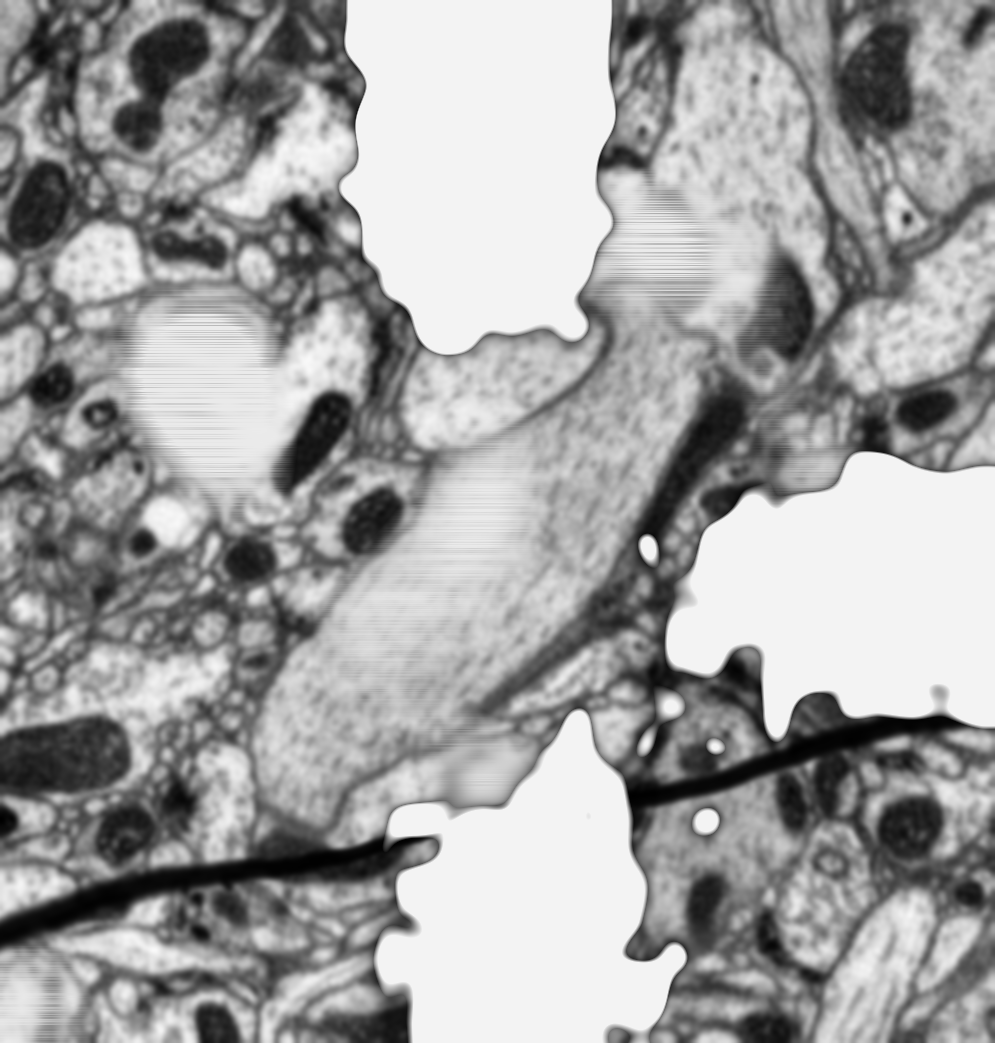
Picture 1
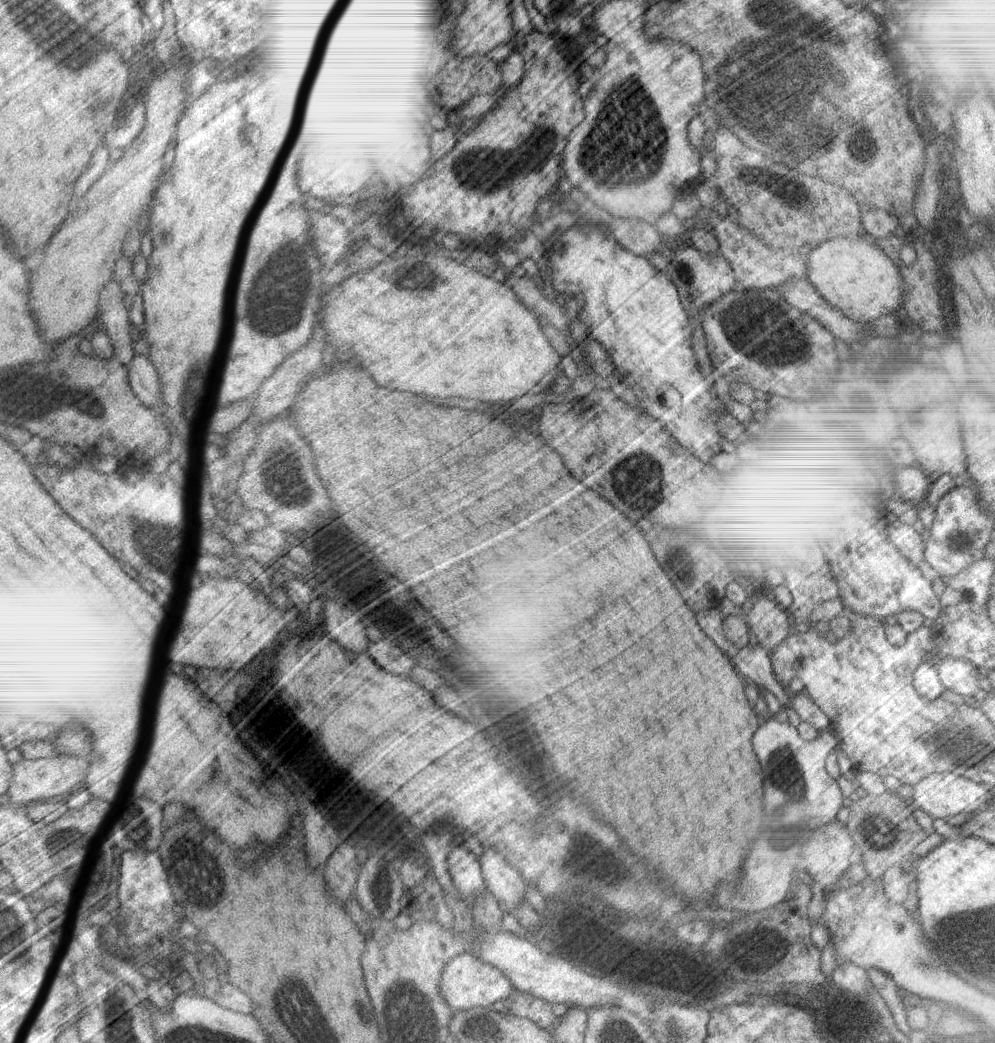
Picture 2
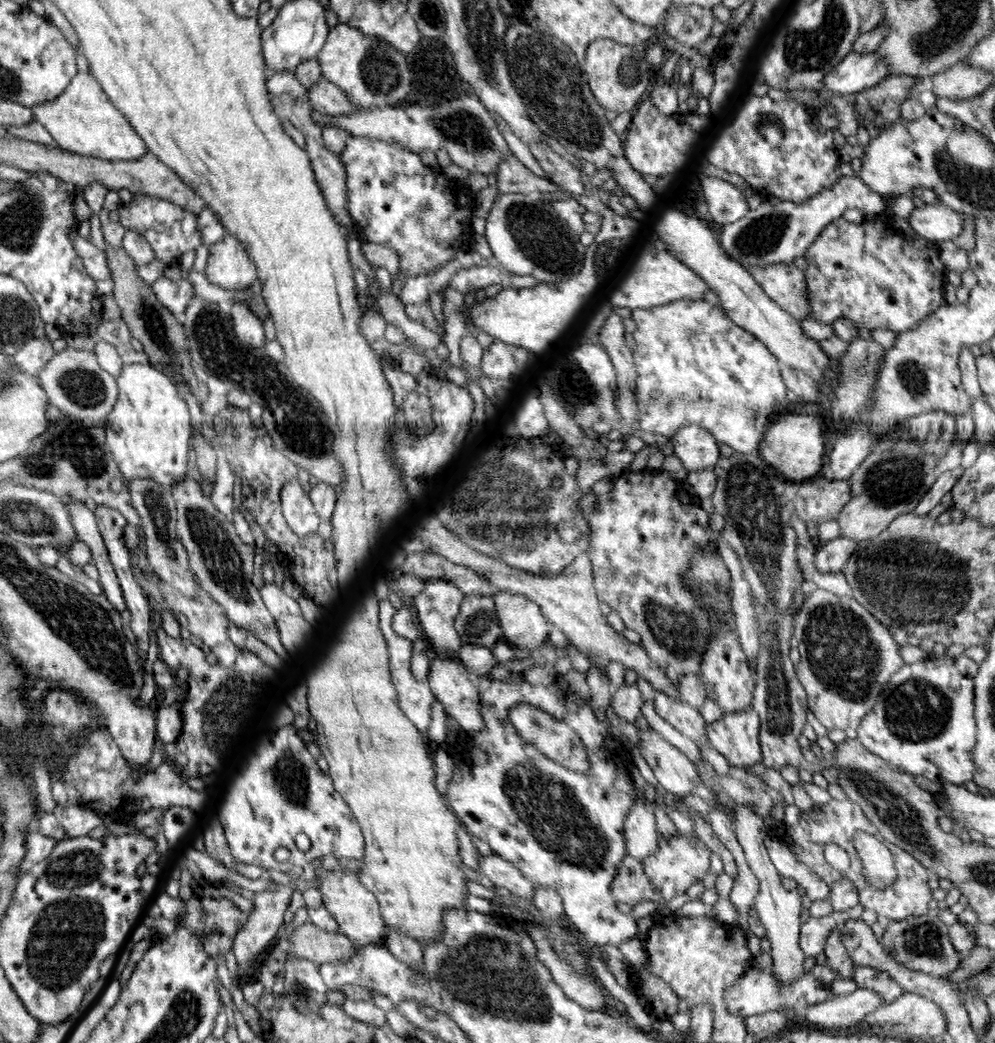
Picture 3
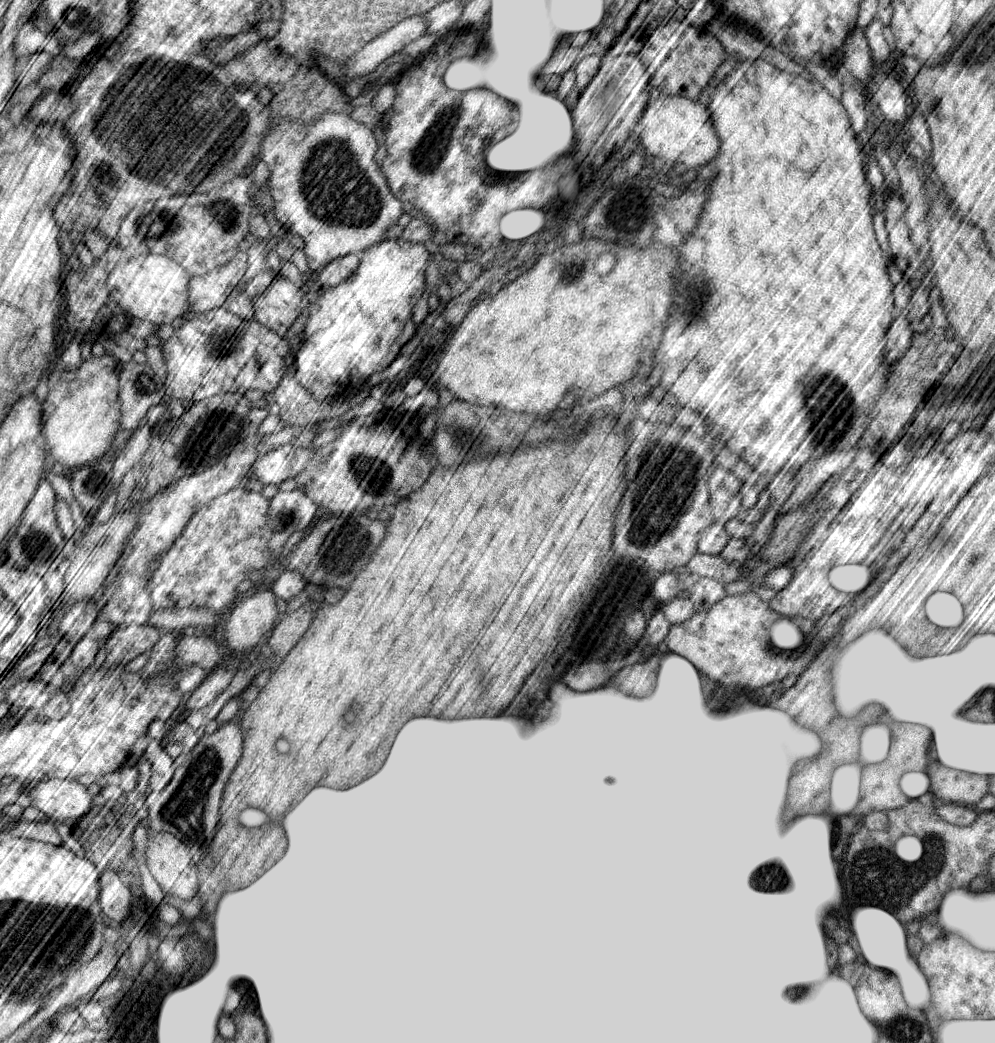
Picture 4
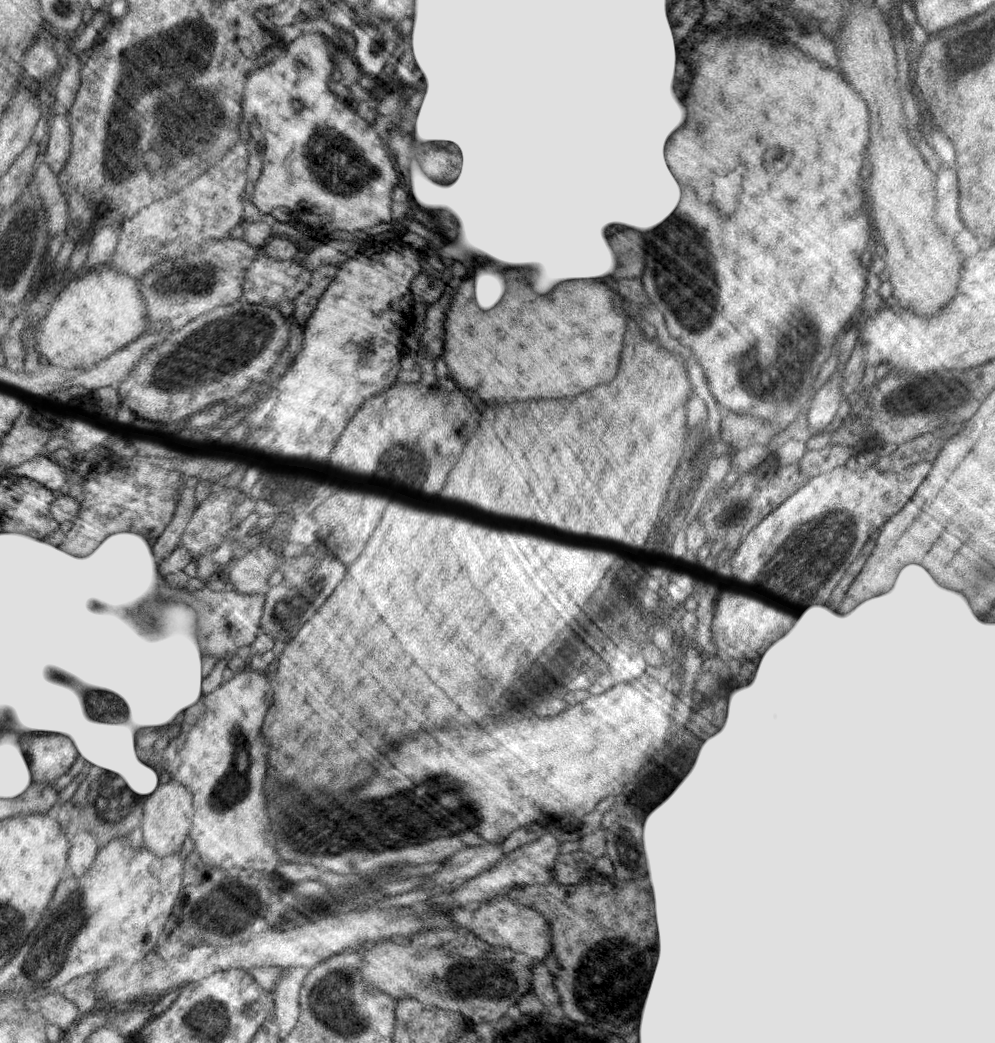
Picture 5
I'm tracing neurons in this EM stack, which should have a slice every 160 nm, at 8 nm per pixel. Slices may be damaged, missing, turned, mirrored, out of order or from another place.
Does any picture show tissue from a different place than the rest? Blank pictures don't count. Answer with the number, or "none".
3

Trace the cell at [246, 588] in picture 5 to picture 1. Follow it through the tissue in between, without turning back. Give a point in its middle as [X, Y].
[209, 629]

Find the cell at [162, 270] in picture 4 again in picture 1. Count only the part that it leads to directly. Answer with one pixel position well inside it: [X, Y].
[104, 262]

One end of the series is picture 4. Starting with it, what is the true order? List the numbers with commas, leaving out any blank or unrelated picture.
4, 2, 5, 1

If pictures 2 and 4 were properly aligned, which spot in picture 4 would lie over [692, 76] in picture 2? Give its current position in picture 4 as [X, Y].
[260, 121]

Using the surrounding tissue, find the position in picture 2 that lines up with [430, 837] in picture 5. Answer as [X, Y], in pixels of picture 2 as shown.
[563, 887]

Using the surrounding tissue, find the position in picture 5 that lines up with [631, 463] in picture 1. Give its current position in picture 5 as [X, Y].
[632, 484]

